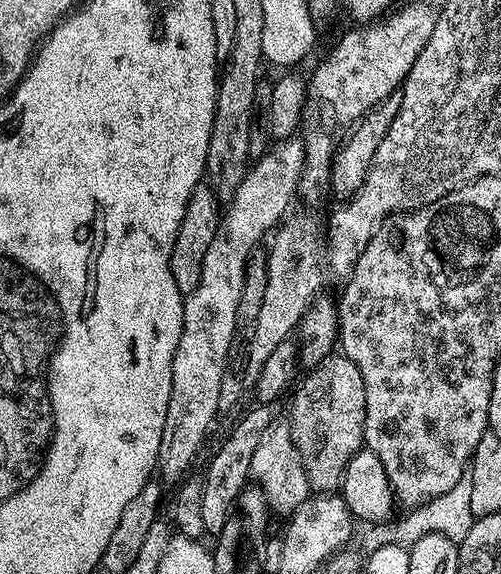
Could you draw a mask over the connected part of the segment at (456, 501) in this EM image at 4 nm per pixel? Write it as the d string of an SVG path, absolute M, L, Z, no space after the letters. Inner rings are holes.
M466 477L452 486L447 494L441 494L428 503L422 504L419 508L412 508L401 519L394 518L384 523L364 522L358 528L357 542L359 541L358 546L367 553L387 544L399 545L401 548L409 550L421 537L439 533L459 545L462 539L467 537L468 530L471 529L476 518L471 513L471 481Z

